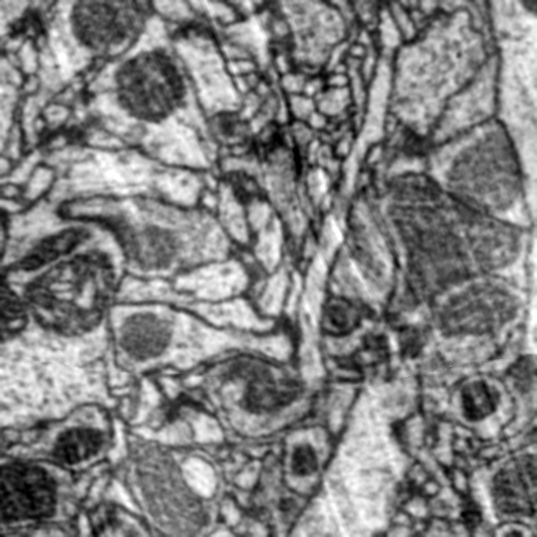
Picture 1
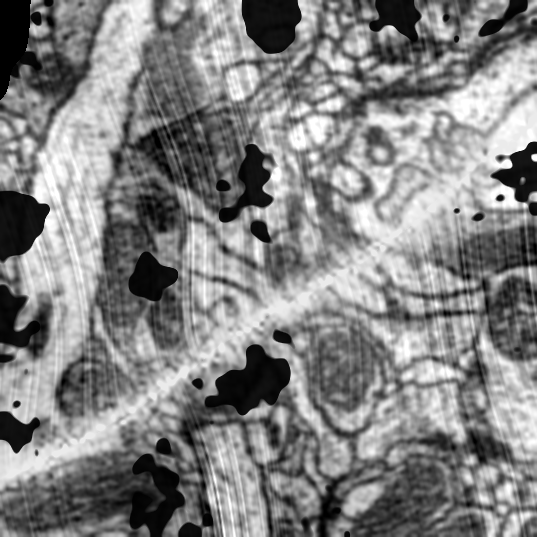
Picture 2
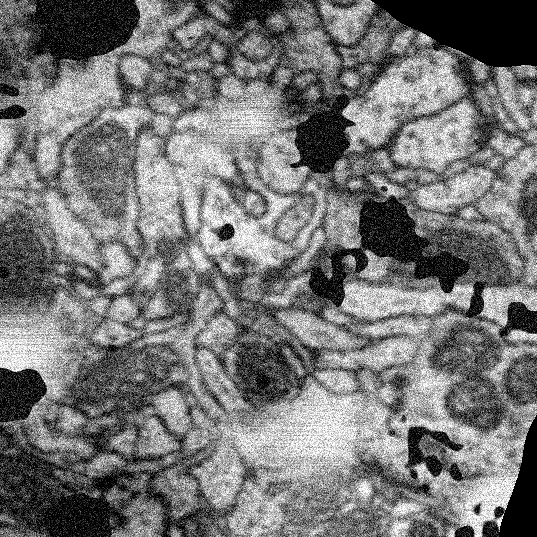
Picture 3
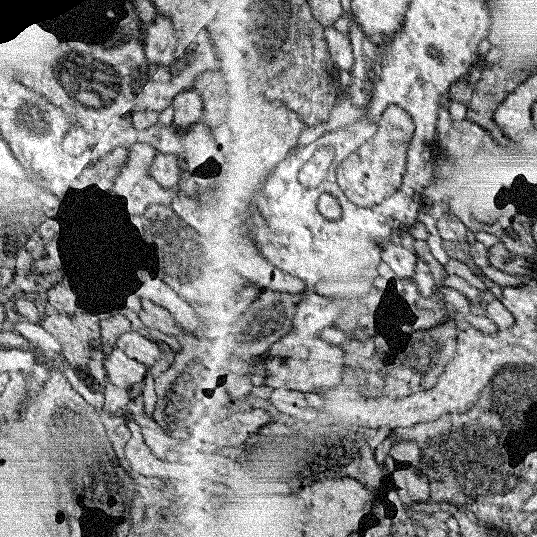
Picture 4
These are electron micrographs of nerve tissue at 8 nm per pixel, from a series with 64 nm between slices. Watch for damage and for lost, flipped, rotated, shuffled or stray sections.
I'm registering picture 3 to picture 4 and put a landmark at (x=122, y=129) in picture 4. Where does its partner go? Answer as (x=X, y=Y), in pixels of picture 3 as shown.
(x=382, y=410)

